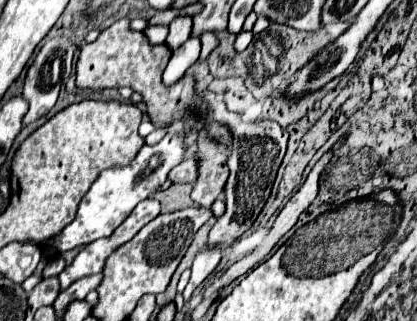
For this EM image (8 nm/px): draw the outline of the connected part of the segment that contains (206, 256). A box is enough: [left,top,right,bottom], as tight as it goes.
[183,246,223,302]

